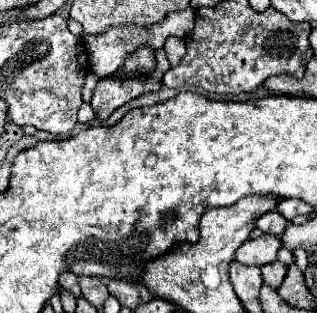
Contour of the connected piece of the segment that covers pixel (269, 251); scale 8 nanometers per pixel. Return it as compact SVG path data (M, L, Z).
M263 235L259 239L249 239L245 241L237 253L235 253L235 261L241 265L265 265L275 261L277 251L281 249L281 239L275 235Z

